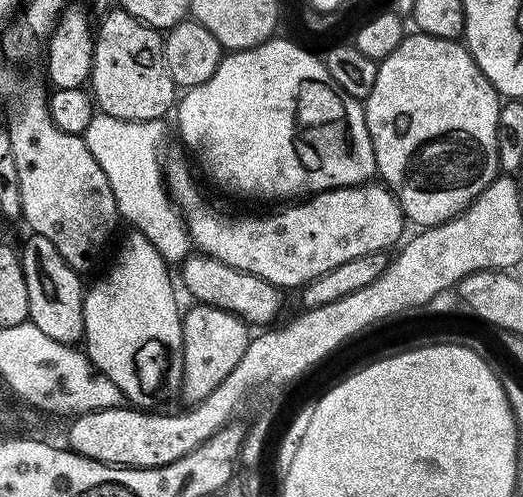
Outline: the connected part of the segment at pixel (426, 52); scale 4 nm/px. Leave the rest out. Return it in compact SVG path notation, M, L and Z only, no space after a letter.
M418 31L412 32L412 34L412 37L411 34L404 36L403 41L397 47L397 51L393 51L393 55L389 55L383 61L378 62L377 83L373 83L373 91L369 91L369 95L365 99L363 114L369 127L369 135L375 152L375 167L382 184L394 193L395 198L399 201L399 206L403 208L403 216L408 222L416 221L419 227L426 227L439 225L443 221L448 221L450 217L456 217L462 209L466 209L471 204L473 198L481 195L481 191L485 191L485 187L489 187L489 183L493 183L495 177L500 176L497 147L499 146L499 106L501 98L497 90L489 83L489 79L485 79L481 67L477 67L477 63L466 44L460 43L458 40L450 41L444 37L434 37Z

